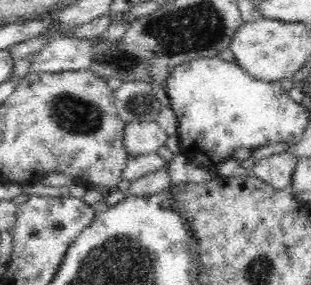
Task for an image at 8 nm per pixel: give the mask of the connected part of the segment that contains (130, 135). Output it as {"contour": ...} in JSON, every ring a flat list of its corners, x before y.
{"contour":[[153,120,133,121,126,124,124,130,124,145,129,153,129,159,156,153,169,134]]}

